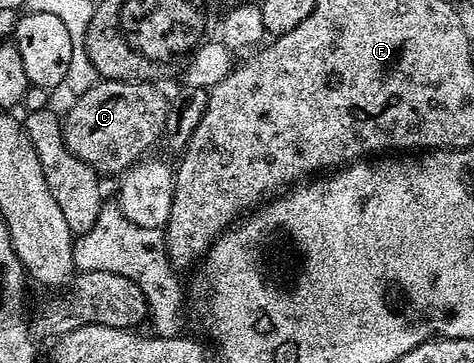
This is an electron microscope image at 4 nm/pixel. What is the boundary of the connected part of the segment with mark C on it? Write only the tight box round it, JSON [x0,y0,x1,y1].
[62,79,172,177]

